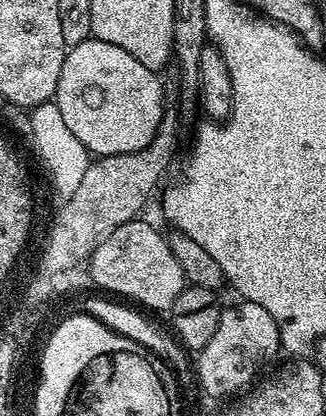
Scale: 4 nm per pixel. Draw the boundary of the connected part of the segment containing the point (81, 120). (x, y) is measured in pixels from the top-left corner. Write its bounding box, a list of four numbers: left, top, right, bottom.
[53,36,164,156]

